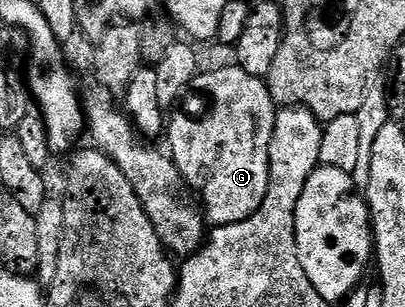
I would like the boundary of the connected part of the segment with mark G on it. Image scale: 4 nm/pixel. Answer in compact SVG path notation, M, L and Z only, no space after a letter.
M234 63L224 66L223 69L214 69L211 73L205 73L205 71L199 72L197 77L194 78L192 89L202 96L203 113L200 114L199 117L189 117L186 113L178 113L174 118L169 118L168 124L164 129L164 140L166 139L167 143L170 144L170 149L168 148L169 156L180 171L183 182L185 182L189 188L191 185L191 187L202 196L200 205L204 210L207 222L209 222L211 226L217 227L220 225L240 223L244 219L251 217L260 207L260 203L264 203L264 195L268 195L268 183L270 182L270 144L272 143L272 135L276 127L278 109L275 106L272 95L270 94L270 89L267 87L265 80L256 75L248 75L248 71L238 68L237 64Z

